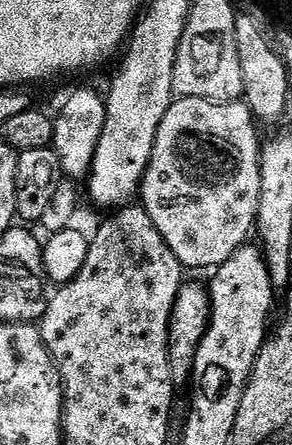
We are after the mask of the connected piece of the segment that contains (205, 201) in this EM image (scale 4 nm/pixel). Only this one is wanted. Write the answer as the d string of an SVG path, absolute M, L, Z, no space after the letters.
M178 97L170 102L158 128L154 160L140 190L140 205L187 270L213 271L225 263L255 232L261 197L260 140L256 118L245 103L219 103Z

